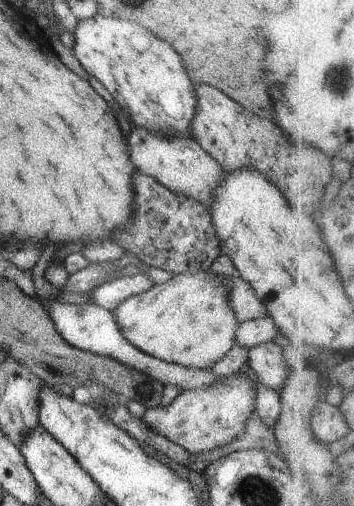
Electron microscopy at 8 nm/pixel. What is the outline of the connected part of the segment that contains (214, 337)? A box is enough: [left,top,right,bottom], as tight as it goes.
[111,271,241,370]

